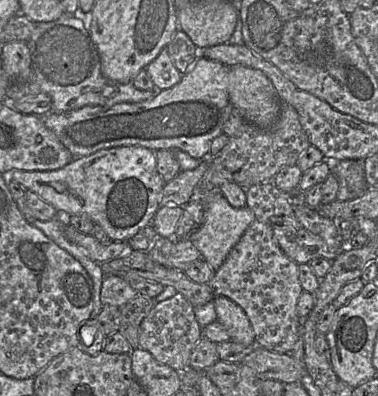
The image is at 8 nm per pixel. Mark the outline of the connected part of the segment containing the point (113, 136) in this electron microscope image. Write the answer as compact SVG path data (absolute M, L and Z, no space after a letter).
M200 57L182 76L179 83L166 90L157 90L155 97L150 100L138 103L120 103L111 107L85 106L63 113L50 112L42 116L42 120L74 158L89 156L102 149L142 146L153 151L179 149L193 158L203 160L210 154L212 140L223 133L223 124L233 107L228 95L229 72L229 66Z

